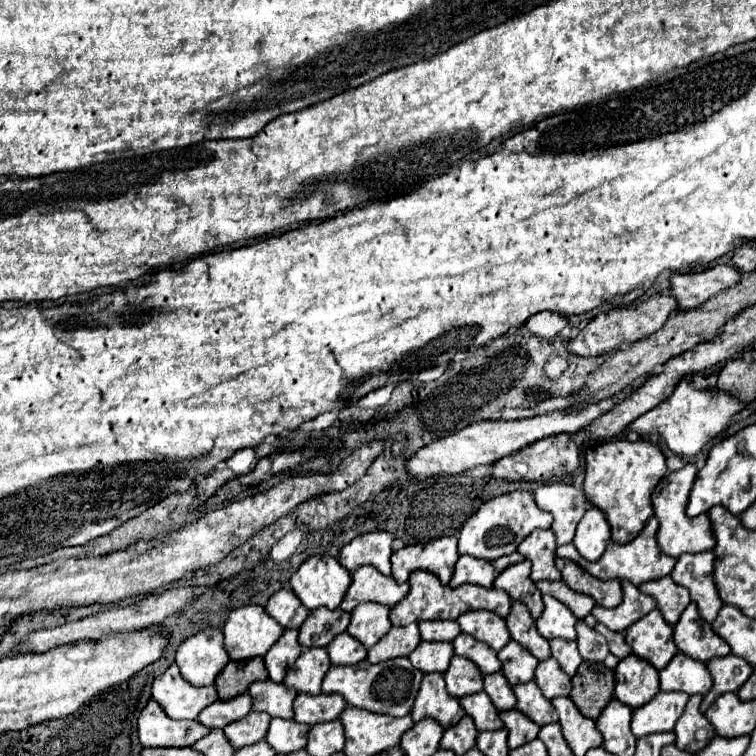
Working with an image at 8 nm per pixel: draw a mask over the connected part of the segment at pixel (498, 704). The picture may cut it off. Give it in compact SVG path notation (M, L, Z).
M502 671L484 675L484 691L490 695L490 699L498 711L516 707L516 695L514 695L512 685L506 681Z

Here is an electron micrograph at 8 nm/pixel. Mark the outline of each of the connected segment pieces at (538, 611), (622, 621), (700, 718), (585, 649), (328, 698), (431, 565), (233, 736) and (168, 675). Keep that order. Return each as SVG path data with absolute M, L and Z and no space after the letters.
M526 559L522 563L516 563L512 567L506 567L494 581L494 587L504 589L514 601L522 601L528 605L534 619L538 619L544 611L542 593L536 589L534 581L530 579L530 567L532 563Z
M622 581L622 591L624 591L624 599L618 607L606 609L594 605L592 609L596 621L604 623L612 631L626 631L632 623L636 623L638 619L642 619L656 608L656 601L651 596L640 593L640 589L630 581Z
M692 695L680 721L676 721L674 733L676 733L678 749L696 753L704 749L716 735L714 725L704 717L704 713L700 713L700 703L702 703L702 695Z
M578 621L576 629L578 629L576 643L578 643L580 655L592 663L602 663L610 653L606 639L600 633L596 633L592 627L588 627L584 621Z
M300 693L294 701L294 711L296 717L294 721L306 723L306 725L316 725L316 723L326 723L326 721L334 721L340 717L342 709L348 703L344 701L342 695L308 695L308 693Z
M440 537L428 543L408 545L392 555L392 577L400 583L408 581L412 571L432 571L442 585L448 585L458 561L458 538Z
M252 711L252 713L246 715L244 719L226 725L226 727L224 727L224 733L226 733L228 741L230 741L236 749L240 749L240 747L254 745L254 743L262 741L262 739L266 737L268 725L270 725L270 715L268 715L268 713Z
M172 663L164 675L154 679L152 697L164 707L172 719L196 719L204 707L218 699L214 685L194 687L182 675L176 663Z

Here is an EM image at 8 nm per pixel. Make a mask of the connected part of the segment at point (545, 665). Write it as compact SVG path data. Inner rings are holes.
M554 657L538 663L534 681L540 685L546 699L570 695L570 689L572 689L570 677L560 669L560 665L558 665L558 661ZM566 683L568 683L568 691L566 691Z

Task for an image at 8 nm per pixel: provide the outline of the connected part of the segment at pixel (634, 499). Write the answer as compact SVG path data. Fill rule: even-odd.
M614 439L600 443L586 451L586 479L584 493L592 505L602 509L612 527L612 539L616 543L628 543L644 529L646 521L652 517L650 495L654 485L666 475L664 455L654 441L638 439Z

